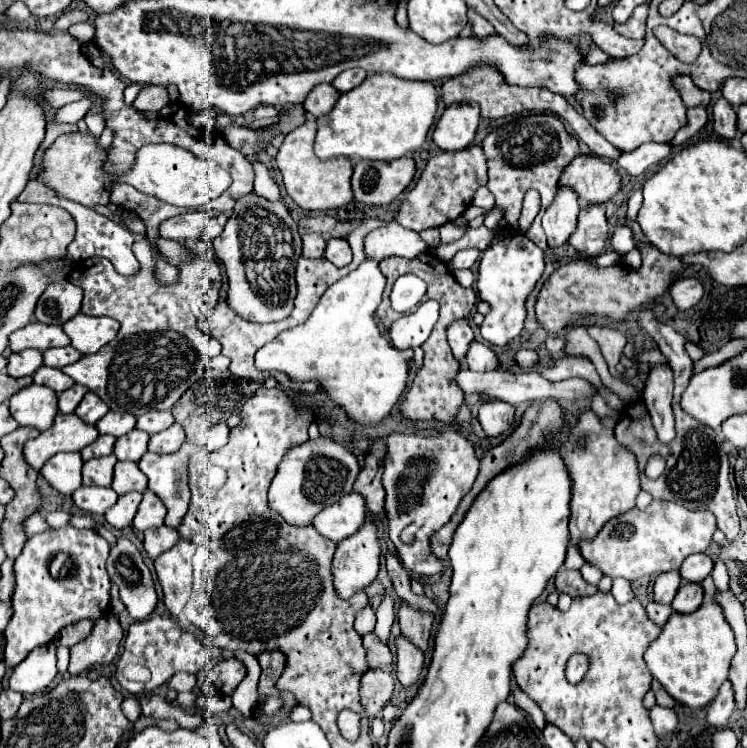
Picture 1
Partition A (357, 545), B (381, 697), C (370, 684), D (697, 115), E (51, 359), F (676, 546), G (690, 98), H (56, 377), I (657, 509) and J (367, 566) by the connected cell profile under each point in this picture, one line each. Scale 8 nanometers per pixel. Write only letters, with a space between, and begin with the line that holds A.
A J
B C
D
E
F I
G
H

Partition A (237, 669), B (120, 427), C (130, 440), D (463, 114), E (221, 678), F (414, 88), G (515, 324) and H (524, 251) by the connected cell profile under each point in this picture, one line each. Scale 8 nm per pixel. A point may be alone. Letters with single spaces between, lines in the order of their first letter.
A E
B
C
D
F
G H

